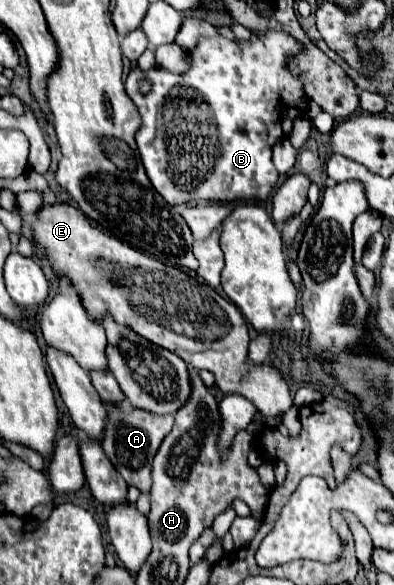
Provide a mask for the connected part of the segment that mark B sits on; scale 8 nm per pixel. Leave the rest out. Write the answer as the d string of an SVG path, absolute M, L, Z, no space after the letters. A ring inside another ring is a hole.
M268 29L268 31L252 31L250 41L230 41L230 39L222 37L222 35L216 35L216 37L200 37L196 49L192 49L192 51L186 53L186 61L188 61L188 71L186 73L170 73L168 69L162 69L162 67L152 67L148 71L142 71L140 67L130 69L128 79L126 79L126 93L136 103L138 111L142 115L142 127L136 133L138 151L140 151L142 163L146 167L146 173L148 173L154 189L168 203L180 205L180 203L198 201L198 199L204 199L204 201L220 201L220 203L248 203L248 201L266 201L270 197L270 193L274 191L274 187L278 183L278 177L280 177L278 171L276 171L276 167L274 167L274 163L272 163L272 147L278 141L286 139L292 133L294 119L300 117L300 115L304 115L308 111L308 97L306 97L304 85L290 71L292 59L296 59L296 55L302 53L302 51L304 51L304 45L296 37L288 35L286 31ZM142 77L152 83L150 95L140 95L140 91L138 91L138 81Z

